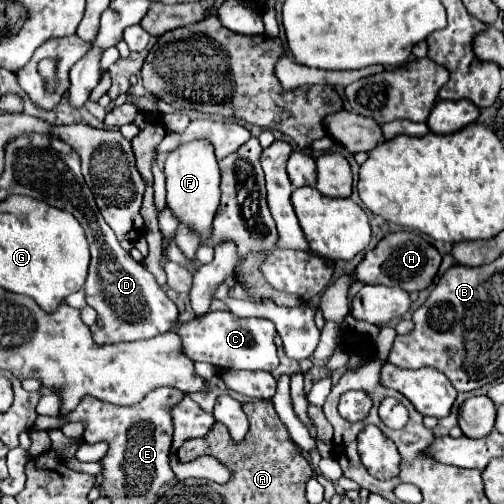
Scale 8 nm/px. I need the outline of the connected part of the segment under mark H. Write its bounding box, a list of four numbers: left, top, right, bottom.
[354,230,442,292]

